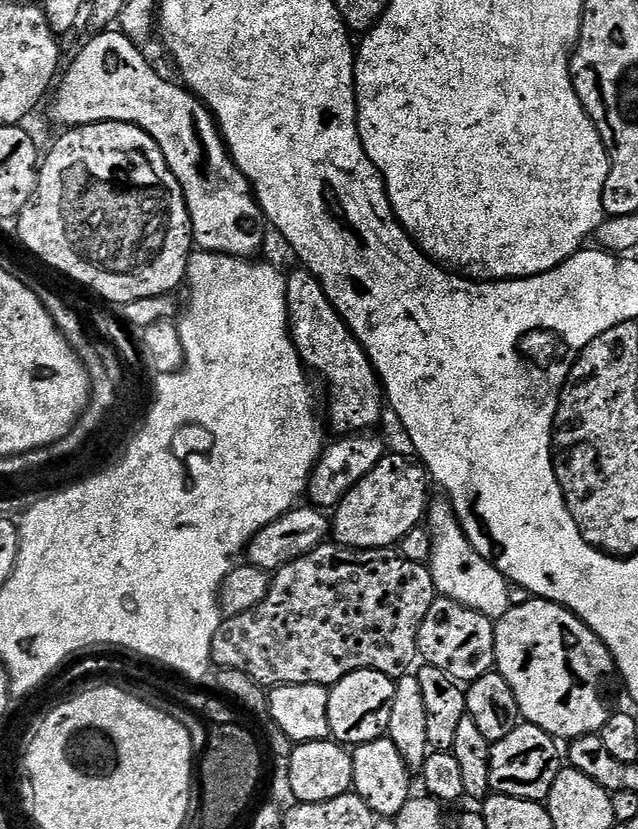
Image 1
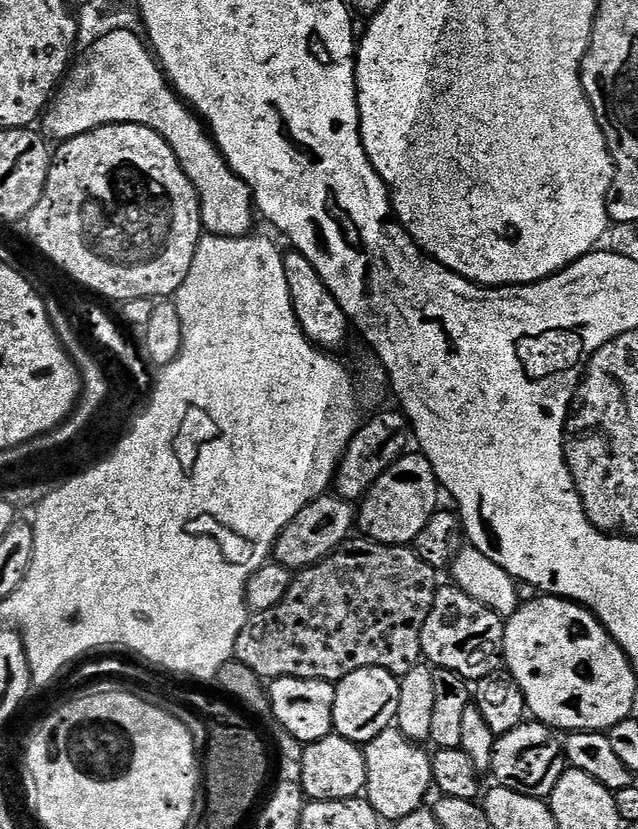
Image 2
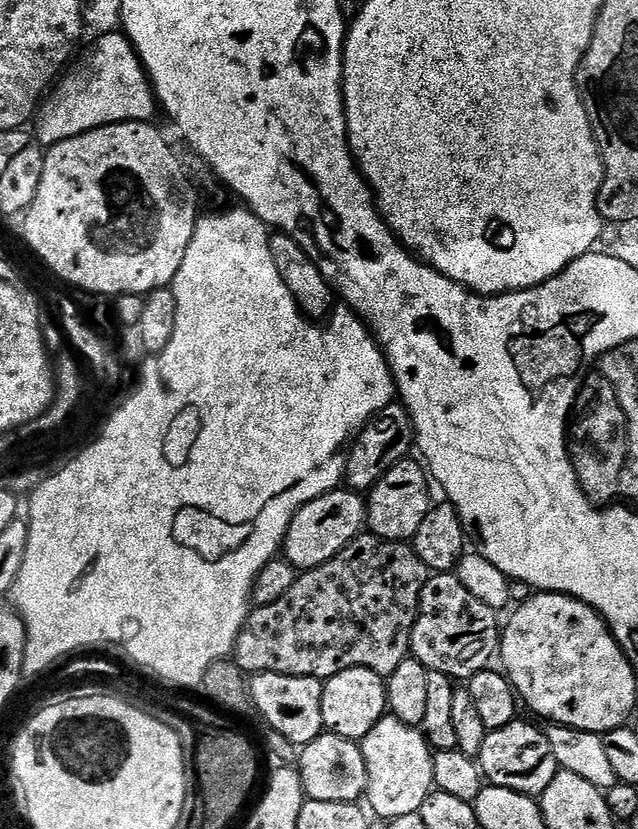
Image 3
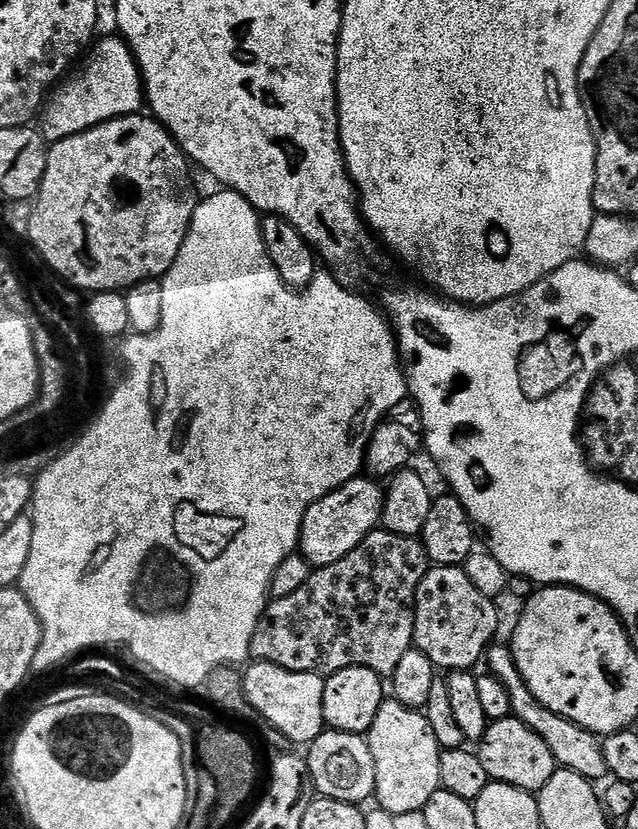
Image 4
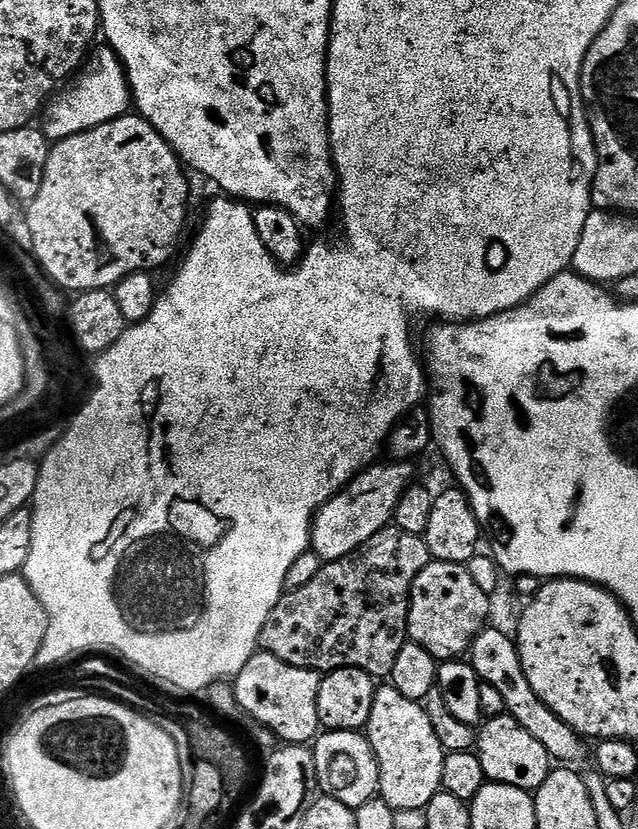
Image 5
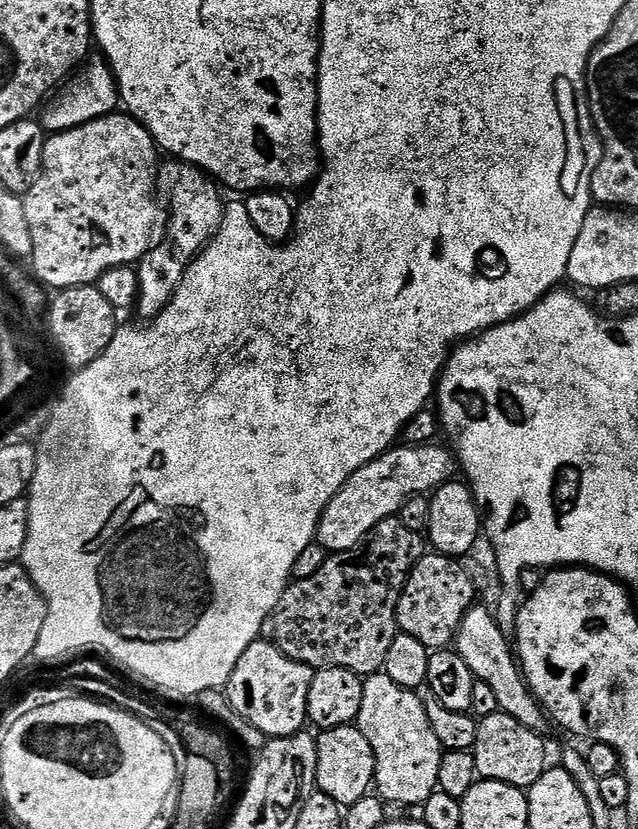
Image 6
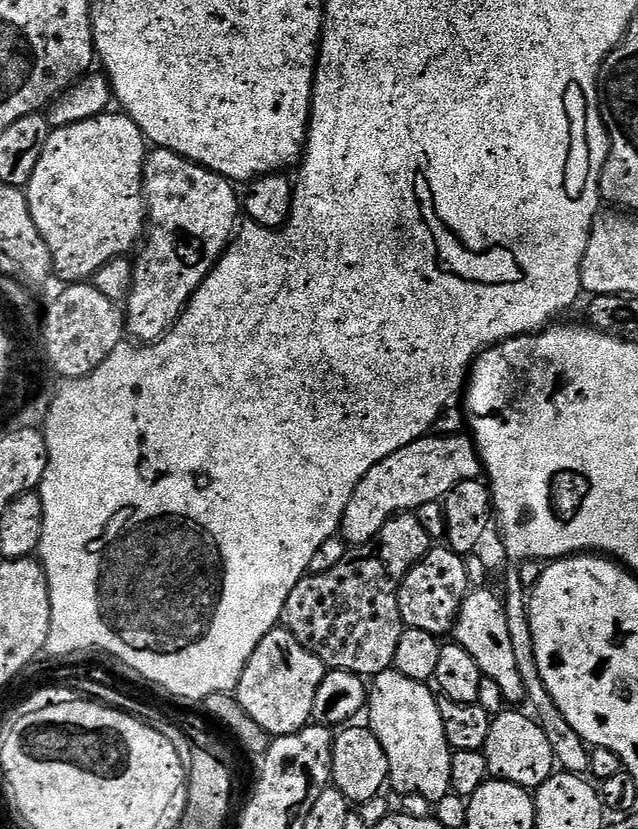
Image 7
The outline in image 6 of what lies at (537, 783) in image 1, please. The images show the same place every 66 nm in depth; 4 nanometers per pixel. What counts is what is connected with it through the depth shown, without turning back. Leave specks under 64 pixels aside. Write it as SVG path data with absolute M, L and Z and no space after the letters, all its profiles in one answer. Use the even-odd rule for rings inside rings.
M493 712L493 716L479 721L480 733L474 751L481 777L501 780L515 788L533 788L550 767L548 748L543 740L545 737L522 726L522 722L518 722L506 712Z

